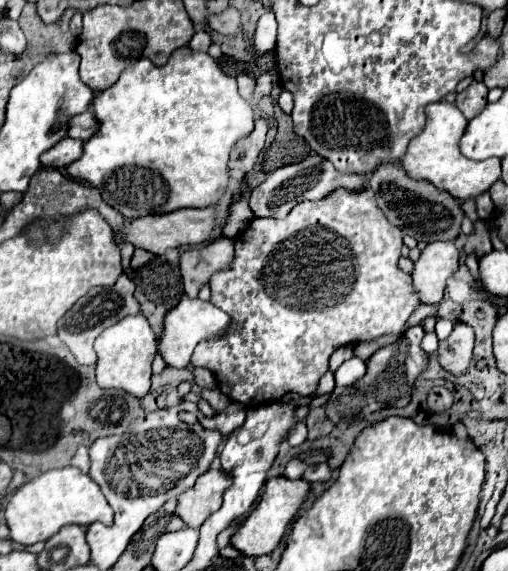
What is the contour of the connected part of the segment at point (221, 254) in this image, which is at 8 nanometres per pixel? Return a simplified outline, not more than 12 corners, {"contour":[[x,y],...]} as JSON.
{"contour":[[217,238],[179,256],[185,294],[197,298],[211,274],[233,260],[233,240]]}

